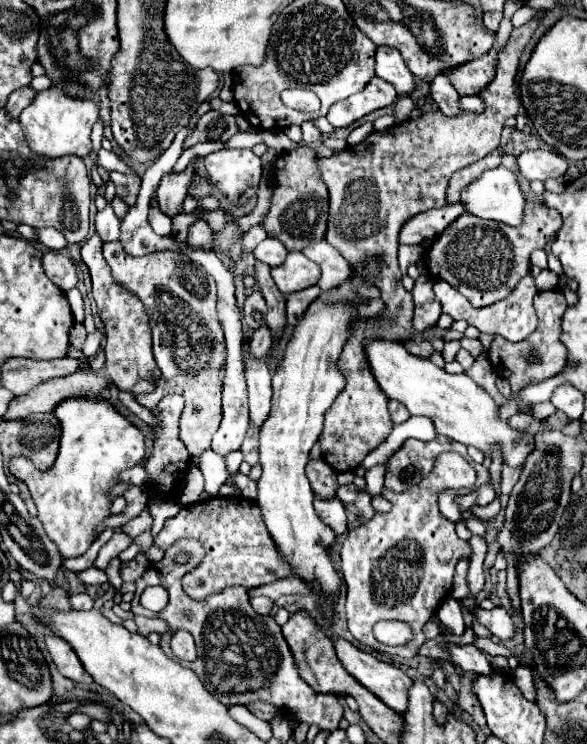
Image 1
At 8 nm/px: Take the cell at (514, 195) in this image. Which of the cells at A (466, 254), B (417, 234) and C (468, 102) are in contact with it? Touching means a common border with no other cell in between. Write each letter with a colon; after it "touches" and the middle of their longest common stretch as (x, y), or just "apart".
A: touches (501, 221)
B: touches (464, 205)
C: apart

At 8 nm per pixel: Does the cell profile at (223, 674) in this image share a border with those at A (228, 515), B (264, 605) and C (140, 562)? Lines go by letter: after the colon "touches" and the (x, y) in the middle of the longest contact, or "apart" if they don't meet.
A: touches (207, 595)
B: touches (256, 611)
C: touches (143, 573)

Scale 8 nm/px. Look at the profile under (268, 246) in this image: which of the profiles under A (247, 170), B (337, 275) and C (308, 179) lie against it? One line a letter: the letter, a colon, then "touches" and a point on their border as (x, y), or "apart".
A: apart
B: apart
C: touches (280, 241)

